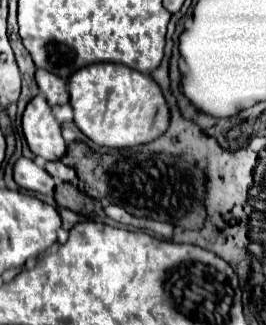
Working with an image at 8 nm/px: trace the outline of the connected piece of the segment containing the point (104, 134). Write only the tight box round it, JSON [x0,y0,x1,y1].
[68,63,170,147]

